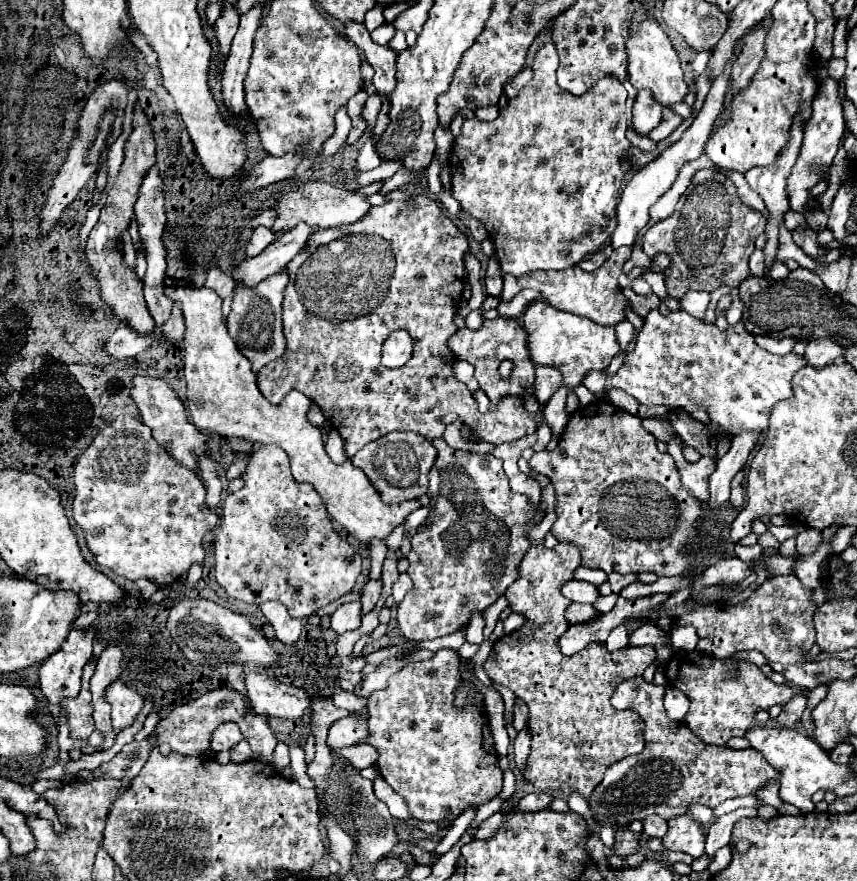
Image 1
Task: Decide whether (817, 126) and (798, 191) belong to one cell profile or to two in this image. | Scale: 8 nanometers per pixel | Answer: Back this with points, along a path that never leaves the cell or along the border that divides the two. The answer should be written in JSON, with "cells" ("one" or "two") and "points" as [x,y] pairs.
{"cells":"one","points":[[809,158]]}

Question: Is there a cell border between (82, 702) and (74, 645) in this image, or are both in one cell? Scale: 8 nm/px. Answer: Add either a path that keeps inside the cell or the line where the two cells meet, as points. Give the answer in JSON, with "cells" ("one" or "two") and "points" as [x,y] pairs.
{"cells":"two","points":[[58,708],[58,705],[65,698],[77,698],[81,691],[83,668],[94,654]]}

